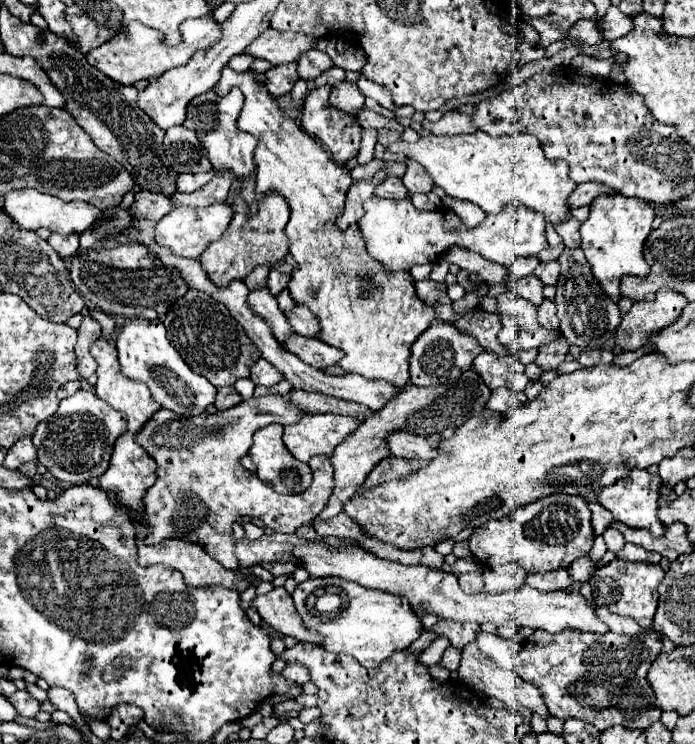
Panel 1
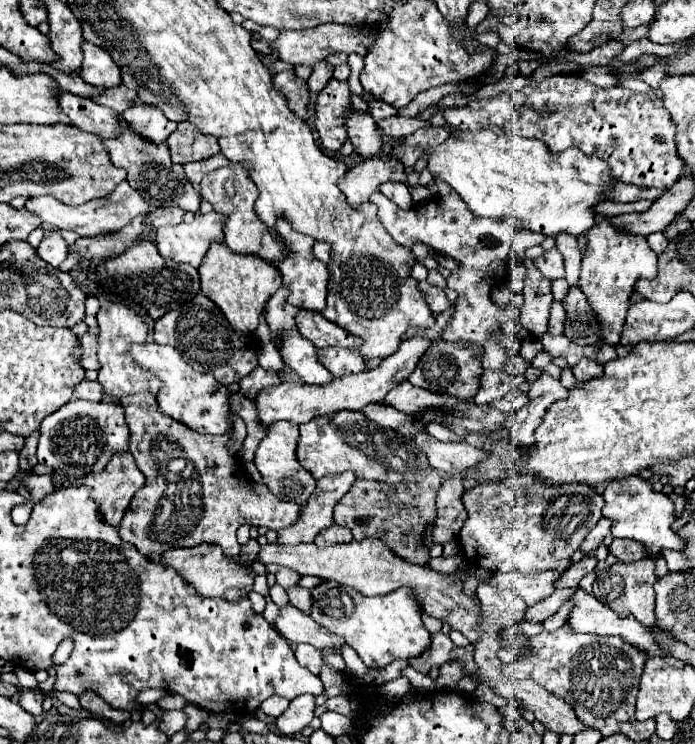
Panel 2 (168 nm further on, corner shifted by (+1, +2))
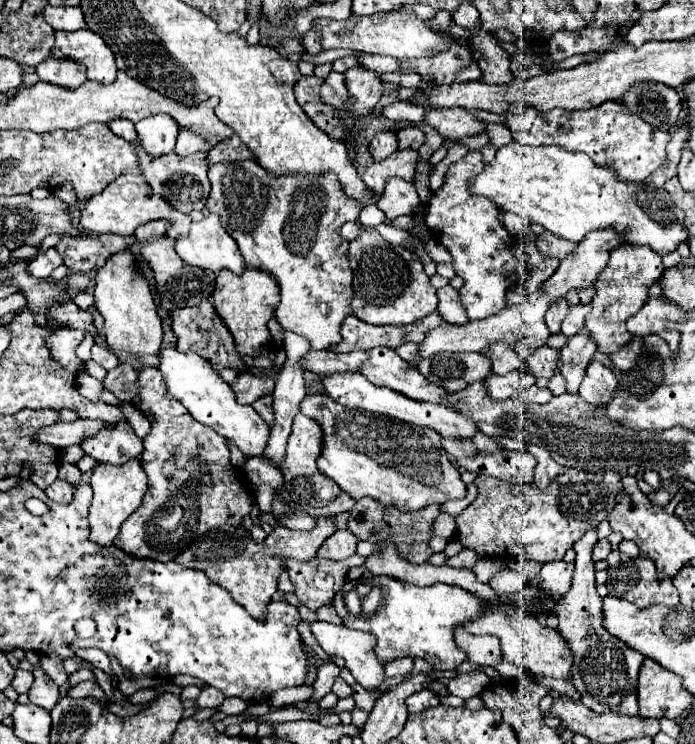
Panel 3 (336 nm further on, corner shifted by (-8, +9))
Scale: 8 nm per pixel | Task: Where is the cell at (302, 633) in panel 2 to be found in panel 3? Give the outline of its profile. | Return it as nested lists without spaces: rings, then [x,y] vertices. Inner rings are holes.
[[[325,621],[311,623],[311,631],[313,631],[319,647],[325,653],[339,655],[339,657],[345,659],[345,667],[353,673],[353,677],[357,679],[357,683],[361,687],[373,691],[385,681],[385,669],[383,669],[383,663],[379,663],[379,659],[375,655],[375,637],[371,633],[355,631],[355,629],[341,627],[341,625],[335,625],[335,623],[325,623]]]

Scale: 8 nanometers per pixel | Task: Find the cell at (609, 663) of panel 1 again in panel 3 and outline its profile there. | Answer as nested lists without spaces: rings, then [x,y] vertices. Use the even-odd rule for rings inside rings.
[[[587,531],[575,543],[575,573],[571,591],[563,595],[557,603],[557,619],[559,633],[571,647],[575,655],[575,667],[571,669],[571,683],[581,693],[581,703],[595,713],[623,713],[637,715],[637,699],[635,699],[635,683],[639,675],[639,667],[643,665],[643,655],[635,649],[627,647],[623,641],[613,637],[603,627],[601,613],[601,597],[595,591],[595,569],[591,551],[597,543],[597,533]]]

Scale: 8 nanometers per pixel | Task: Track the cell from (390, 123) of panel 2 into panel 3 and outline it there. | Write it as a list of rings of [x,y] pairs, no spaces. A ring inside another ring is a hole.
[[[463,109],[427,111],[427,123],[435,127],[445,139],[451,139],[451,141],[459,141],[471,135],[481,135],[485,131],[485,123]]]

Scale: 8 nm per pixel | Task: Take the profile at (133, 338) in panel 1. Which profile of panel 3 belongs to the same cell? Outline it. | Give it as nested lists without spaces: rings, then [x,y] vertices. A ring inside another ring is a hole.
[[[161,353],[163,359],[163,373],[165,377],[171,377],[167,381],[167,387],[171,389],[171,395],[183,403],[183,407],[203,425],[211,427],[225,439],[229,439],[245,457],[259,457],[263,455],[267,441],[269,441],[269,425],[255,413],[251,405],[241,405],[235,401],[235,393],[231,387],[217,375],[217,371],[199,355],[195,353]]]

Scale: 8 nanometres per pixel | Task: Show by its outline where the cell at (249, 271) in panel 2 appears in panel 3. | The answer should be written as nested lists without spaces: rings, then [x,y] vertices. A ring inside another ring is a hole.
[[[245,269],[241,277],[235,277],[231,271],[221,271],[217,275],[217,285],[213,293],[215,311],[221,315],[225,327],[233,335],[235,349],[239,355],[261,355],[261,347],[271,341],[271,333],[267,323],[273,319],[275,305],[279,303],[279,285],[267,277],[263,271]]]

